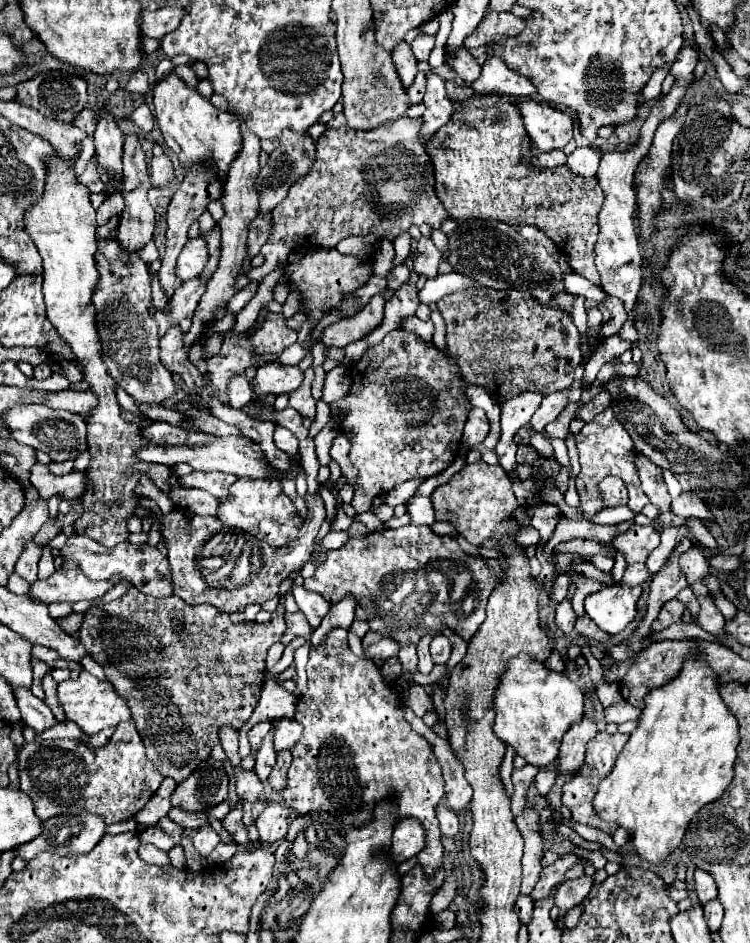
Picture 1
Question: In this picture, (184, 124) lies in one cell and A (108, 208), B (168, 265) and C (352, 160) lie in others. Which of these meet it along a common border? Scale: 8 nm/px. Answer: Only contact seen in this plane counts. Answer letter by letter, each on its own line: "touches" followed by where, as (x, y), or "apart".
A: apart
B: touches (199, 166)
C: apart

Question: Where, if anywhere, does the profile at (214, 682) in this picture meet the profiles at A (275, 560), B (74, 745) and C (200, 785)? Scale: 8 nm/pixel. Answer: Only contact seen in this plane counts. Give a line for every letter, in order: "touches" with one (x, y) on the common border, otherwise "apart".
A: touches (200, 604)
B: touches (145, 749)
C: touches (193, 770)

